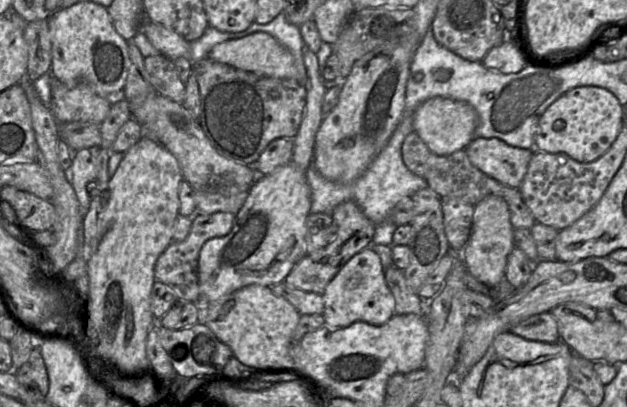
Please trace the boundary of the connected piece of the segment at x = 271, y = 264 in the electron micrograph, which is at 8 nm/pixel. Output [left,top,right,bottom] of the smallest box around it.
[193,161,311,308]

